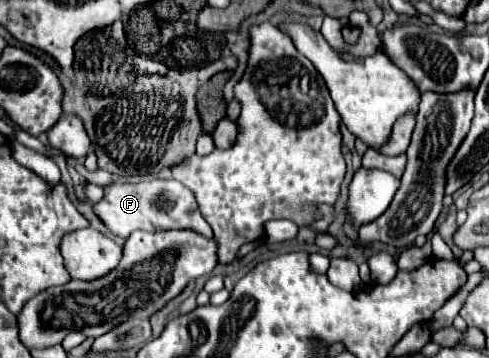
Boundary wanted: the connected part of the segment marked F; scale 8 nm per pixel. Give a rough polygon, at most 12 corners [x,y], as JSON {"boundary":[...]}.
{"boundary":[[177,180],[113,182],[93,212],[115,236],[213,236]]}

